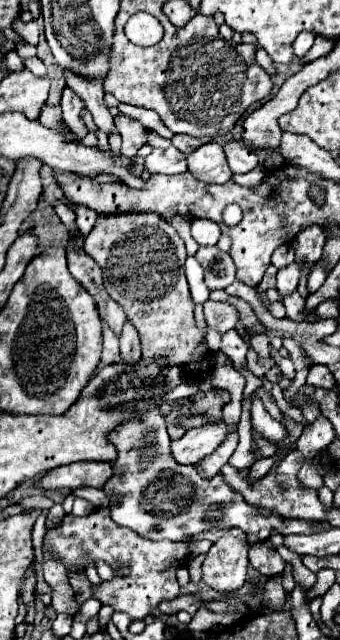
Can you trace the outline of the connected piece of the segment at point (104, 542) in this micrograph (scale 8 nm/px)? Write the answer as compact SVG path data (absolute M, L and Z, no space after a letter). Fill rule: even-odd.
M98 507L84 517L66 515L58 527L48 529L44 535L44 551L62 561L66 567L76 567L78 571L86 571L86 565L90 563L96 565L96 559L106 561L114 571L114 579L92 585L94 599L102 605L110 605L114 611L126 613L132 619L144 619L162 601L172 601L180 595L176 569L186 565L190 543L144 539L130 529L116 525L110 519L108 507ZM124 567L128 567L128 573L120 575L118 571Z

